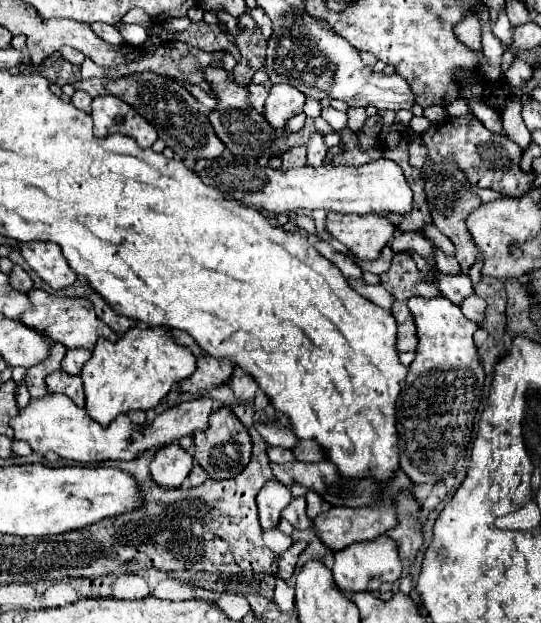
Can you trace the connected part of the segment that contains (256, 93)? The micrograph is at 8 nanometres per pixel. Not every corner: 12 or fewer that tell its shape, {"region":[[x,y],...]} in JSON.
{"region":[[248,84],[248,102],[260,114],[268,90]]}

